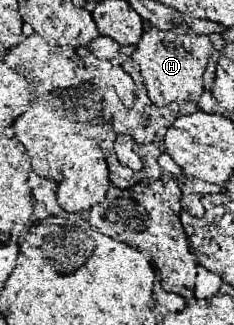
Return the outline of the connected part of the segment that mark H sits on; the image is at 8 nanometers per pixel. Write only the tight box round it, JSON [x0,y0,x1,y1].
[133,27,213,105]

